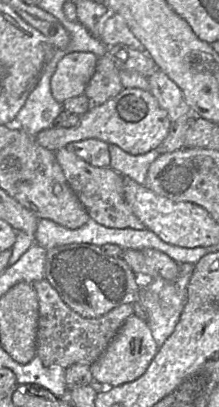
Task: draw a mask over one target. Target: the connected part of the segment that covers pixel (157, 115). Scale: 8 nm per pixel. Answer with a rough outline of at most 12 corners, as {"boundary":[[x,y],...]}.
{"boundary":[[124,88],[76,127],[35,137],[54,152],[99,139],[131,155],[161,145],[168,113],[148,90]]}

